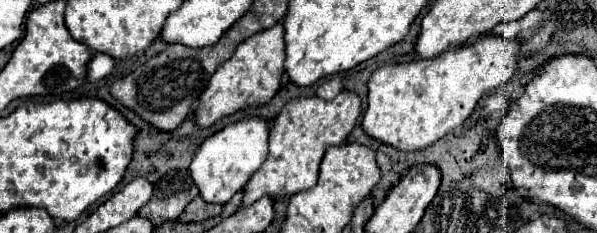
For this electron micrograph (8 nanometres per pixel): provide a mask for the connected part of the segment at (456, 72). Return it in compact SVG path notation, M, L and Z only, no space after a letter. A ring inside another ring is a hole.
M485 34L475 44L453 46L435 58L387 64L369 80L367 112L361 126L367 136L401 150L419 150L463 124L483 94L508 83L517 70L521 40Z

